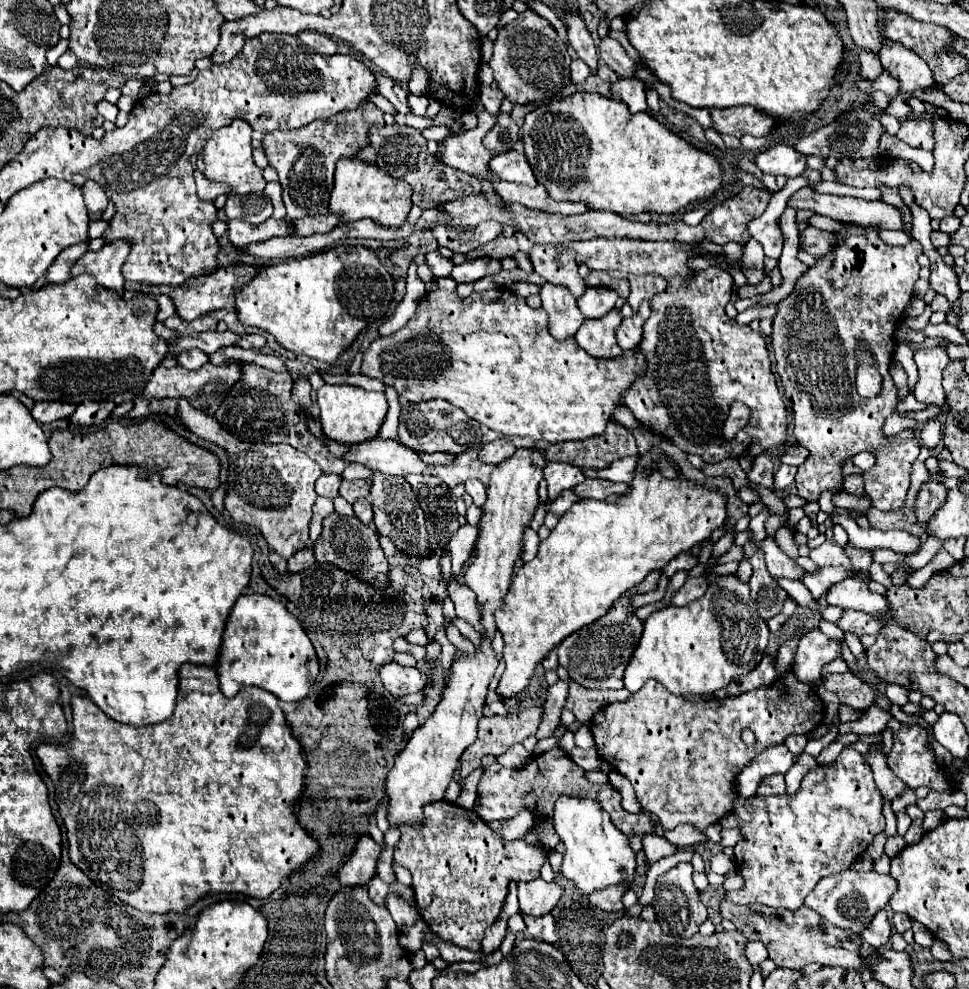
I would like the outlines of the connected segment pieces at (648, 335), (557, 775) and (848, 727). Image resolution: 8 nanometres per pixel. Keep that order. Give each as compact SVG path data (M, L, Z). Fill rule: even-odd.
M711 266L700 270L690 282L676 276L668 282L662 296L654 296L652 314L644 324L644 338L638 346L646 358L646 374L636 378L628 390L622 392L622 404L632 410L636 420L650 426L656 434L664 436L668 442L684 450L686 454L698 454L706 464L716 464L726 458L758 456L762 452L780 448L788 440L788 414L782 402L776 378L770 370L768 350L762 334L750 330L748 326L738 326L724 312L726 302L730 302L732 276ZM732 402L742 402L750 408L750 418L746 426L760 426L760 442L726 442L722 426L726 422Z
M552 748L544 754L532 756L532 760L522 766L522 768L514 768L508 770L502 764L492 764L486 768L480 786L478 786L478 794L480 794L480 802L478 802L478 816L484 822L492 822L492 820L508 820L514 818L522 808L530 810L534 814L536 822L532 828L538 836L538 842L542 844L542 848L546 848L548 852L552 852L556 848L556 844L560 842L560 838L556 838L554 834L554 826L552 826L552 806L560 796L574 796L574 798L592 798L596 800L602 808L606 808L606 812L610 814L610 820L614 826L620 828L620 832L624 832L626 836L646 836L646 834L654 834L654 826L650 824L648 814L640 812L640 814L630 814L622 808L620 804L620 794L618 790L614 790L610 784L590 784L584 778L584 770L580 766L576 766L570 756L562 750L562 748Z
M874 704L874 708L866 710L862 720L840 724L838 734L846 734L846 732L854 732L858 736L862 736L862 734L878 734L878 732L882 732L886 728L888 720L890 720L890 714Z

